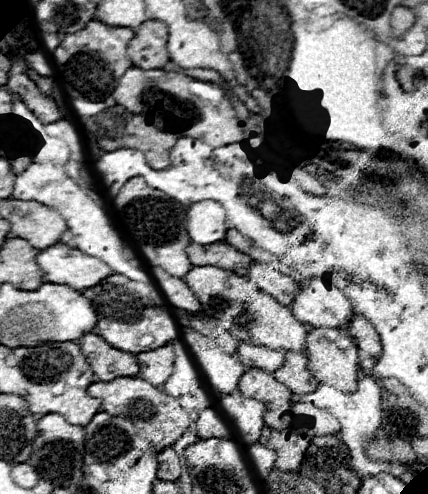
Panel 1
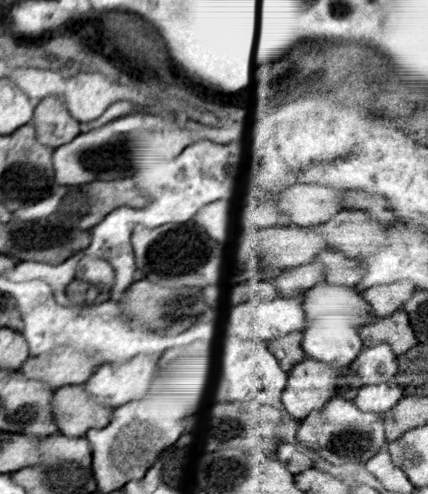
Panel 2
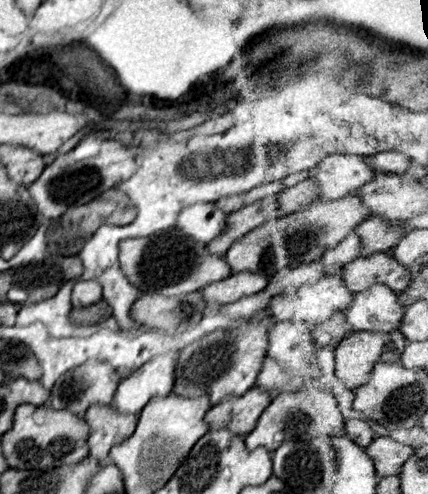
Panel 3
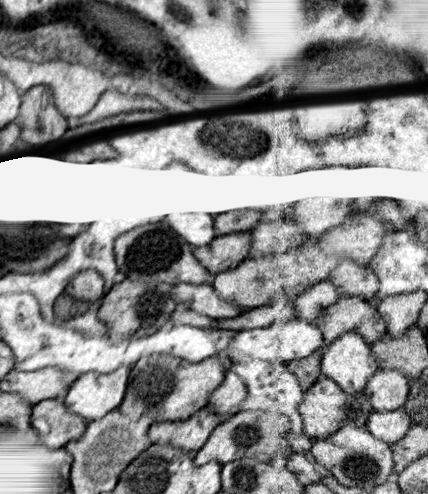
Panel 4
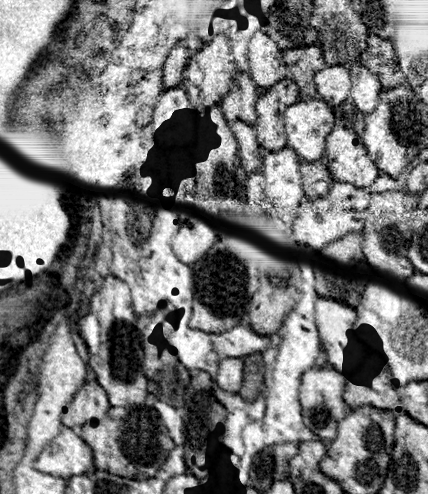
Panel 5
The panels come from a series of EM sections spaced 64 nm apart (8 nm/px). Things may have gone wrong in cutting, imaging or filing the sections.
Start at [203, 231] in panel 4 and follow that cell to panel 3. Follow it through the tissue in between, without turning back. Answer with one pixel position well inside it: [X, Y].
[204, 221]

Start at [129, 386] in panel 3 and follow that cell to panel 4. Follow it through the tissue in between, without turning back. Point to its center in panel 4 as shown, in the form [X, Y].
[94, 396]

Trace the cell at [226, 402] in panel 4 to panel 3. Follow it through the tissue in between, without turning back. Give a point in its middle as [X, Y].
[277, 377]

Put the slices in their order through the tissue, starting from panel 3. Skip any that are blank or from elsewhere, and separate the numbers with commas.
3, 5, 1, 2, 4

